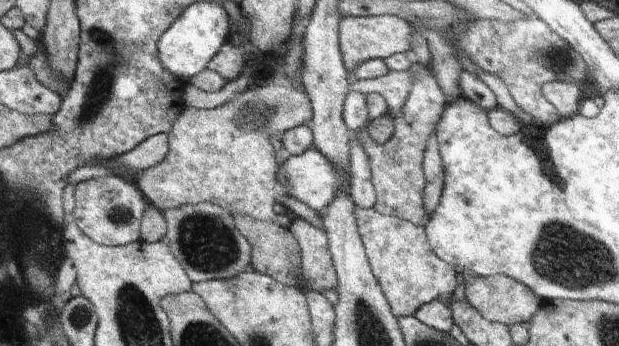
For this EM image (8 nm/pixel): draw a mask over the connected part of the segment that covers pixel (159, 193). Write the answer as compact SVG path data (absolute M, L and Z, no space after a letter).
M279 80L253 89L246 87L232 100L213 109L186 107L177 116L172 130L168 133L169 151L166 158L160 164L136 174L135 185L148 203L162 213L184 205L212 203L227 210L231 215L248 215L255 219L271 220L288 229L292 217L276 214L274 208L278 197L286 194L307 204L317 213L323 213L324 208L335 198L336 191L350 184L350 173L342 179L329 160L315 148L299 155L291 155L280 166L276 162L275 149L270 143L270 138L279 137L284 131L300 125L308 126L312 117L308 95Z

